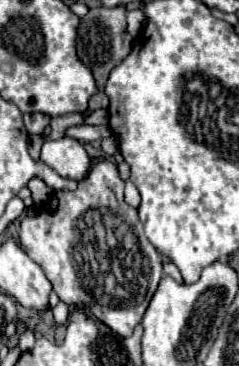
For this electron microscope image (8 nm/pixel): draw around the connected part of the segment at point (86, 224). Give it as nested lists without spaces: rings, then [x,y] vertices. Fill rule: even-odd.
[[[95,162],[87,178],[81,180],[75,190],[53,192],[41,214],[27,216],[21,222],[19,244],[23,246],[27,256],[43,268],[61,302],[65,302],[69,308],[77,308],[95,316],[115,334],[125,338],[131,336],[133,328],[141,322],[143,312],[163,276],[163,266],[161,254],[145,238],[137,210],[123,200],[123,186],[125,184],[119,178],[115,162]]]

